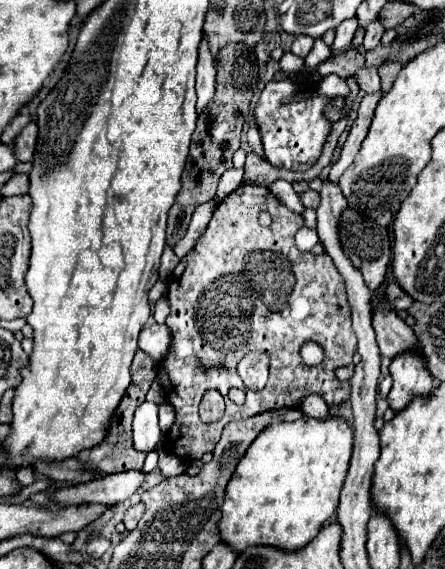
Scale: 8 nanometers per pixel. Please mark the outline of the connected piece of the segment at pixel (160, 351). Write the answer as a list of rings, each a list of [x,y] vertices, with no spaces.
[[[152,324],[152,326],[144,326],[142,328],[140,340],[138,340],[138,348],[144,350],[158,364],[168,354],[170,342],[172,342],[172,334],[168,332],[168,326]]]

